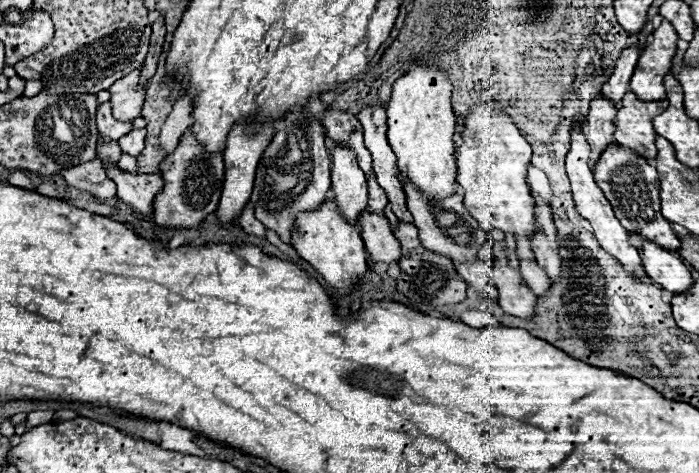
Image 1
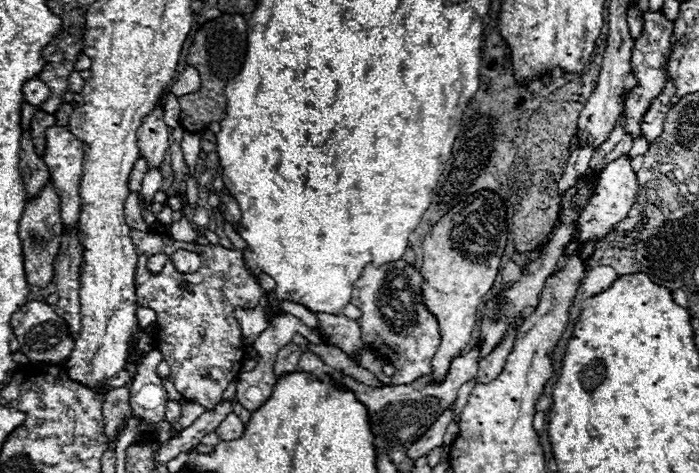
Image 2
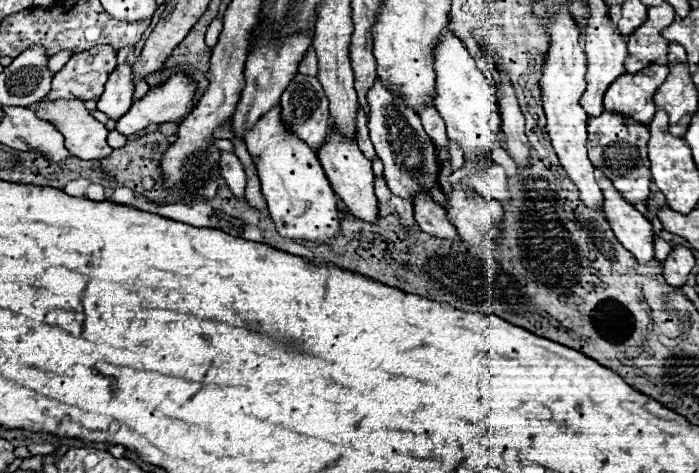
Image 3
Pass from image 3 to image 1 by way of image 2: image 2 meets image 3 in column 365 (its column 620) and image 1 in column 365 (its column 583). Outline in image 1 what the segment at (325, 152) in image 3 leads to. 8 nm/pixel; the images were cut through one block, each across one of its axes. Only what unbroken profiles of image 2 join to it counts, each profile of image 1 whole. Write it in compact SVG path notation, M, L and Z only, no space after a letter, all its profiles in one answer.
M364 210L360 216L360 226L362 226L362 238L370 260L396 266L402 252L400 252L400 242L390 232L388 220L384 216Z

